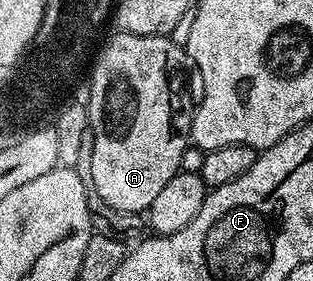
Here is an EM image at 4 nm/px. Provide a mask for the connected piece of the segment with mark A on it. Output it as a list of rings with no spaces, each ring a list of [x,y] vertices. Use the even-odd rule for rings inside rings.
[[[114,31],[112,35],[113,37],[105,45],[103,43],[100,45],[99,51],[91,64],[93,81],[87,84],[89,131],[93,134],[93,149],[91,150],[94,157],[93,169],[91,169],[92,191],[97,192],[99,198],[103,198],[103,202],[107,202],[107,206],[111,206],[116,212],[145,214],[148,213],[151,202],[155,202],[156,196],[163,190],[163,186],[167,186],[167,182],[171,182],[171,178],[180,169],[183,150],[190,147],[189,131],[193,121],[194,105],[191,100],[189,104],[189,96],[185,93],[185,72],[181,69],[182,49],[169,36],[140,36],[139,34],[127,34],[118,31]]]

